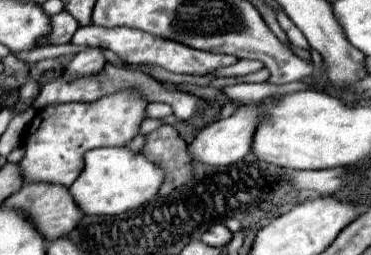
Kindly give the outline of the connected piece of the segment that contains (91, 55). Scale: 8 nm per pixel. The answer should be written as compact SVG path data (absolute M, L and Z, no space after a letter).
M89 49L83 53L77 53L65 67L63 73L73 73L79 77L85 75L95 75L97 71L101 71L105 67L105 57L103 57L103 49Z

